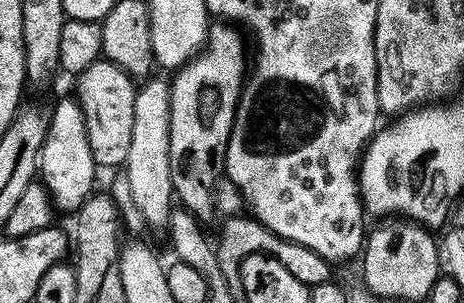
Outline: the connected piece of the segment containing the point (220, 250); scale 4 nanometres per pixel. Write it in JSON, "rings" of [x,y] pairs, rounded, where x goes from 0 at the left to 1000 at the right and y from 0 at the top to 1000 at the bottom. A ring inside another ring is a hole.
{"rings":[[[504,703],[489,713],[474,749],[470,795],[463,792],[461,802],[470,881],[474,881],[478,904],[489,917],[498,911],[502,894],[511,898],[519,884],[519,871],[530,848],[547,838],[567,838],[595,851],[625,901],[636,904],[647,927],[653,927],[666,947],[713,924],[713,871],[681,838],[677,825],[668,825],[642,802],[621,799],[616,789],[588,772],[545,713],[524,710],[522,703]]]}

